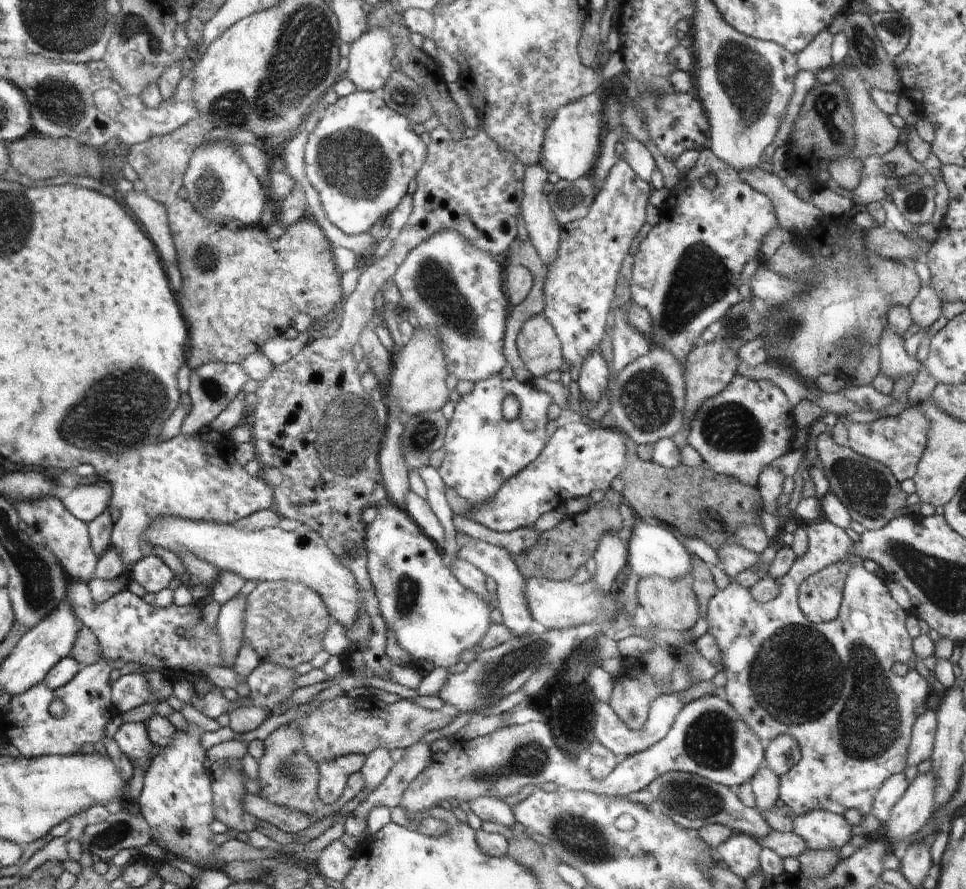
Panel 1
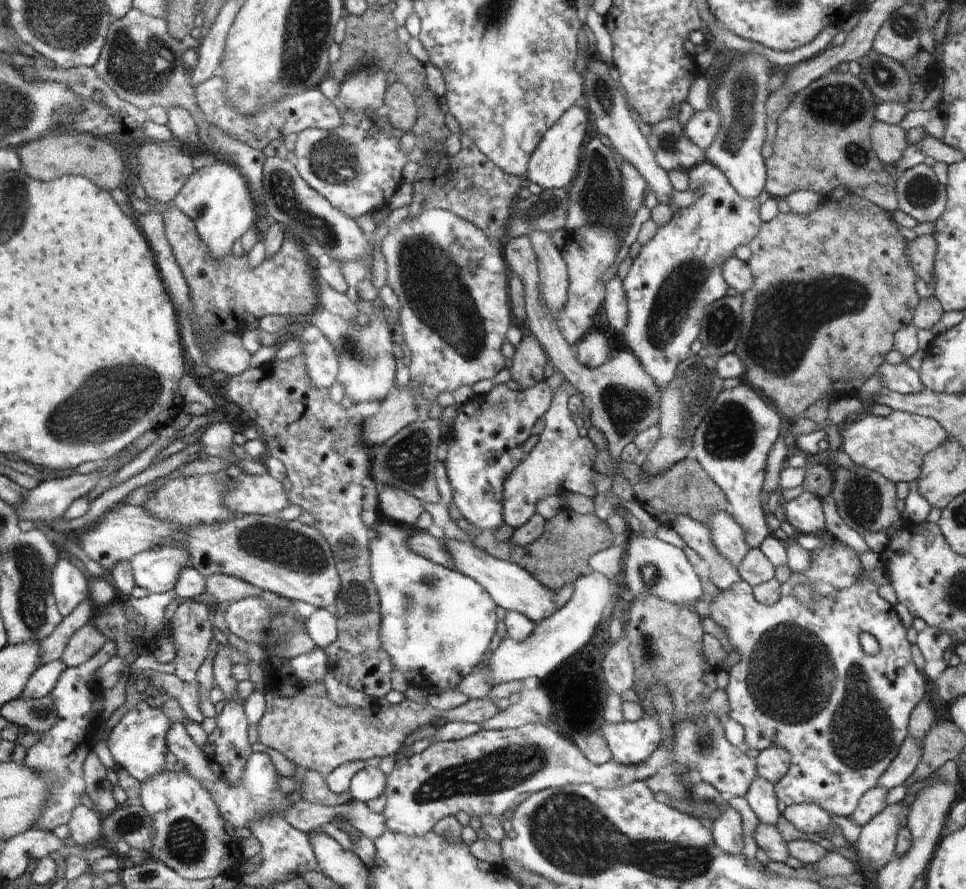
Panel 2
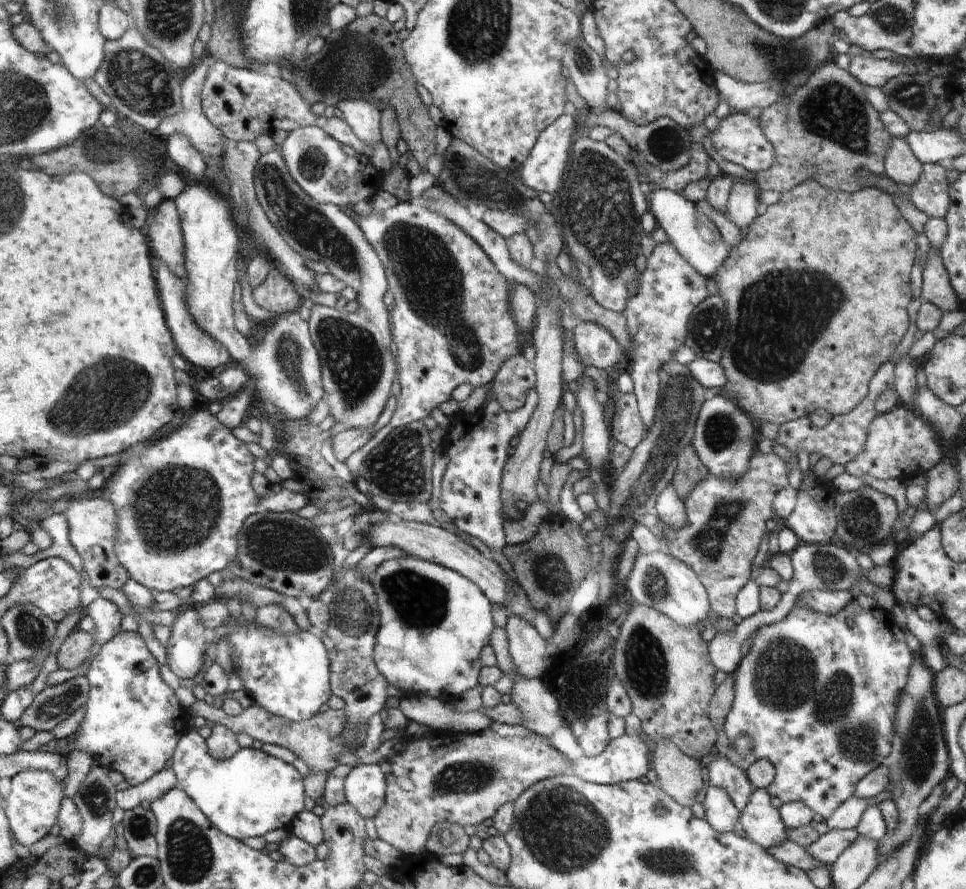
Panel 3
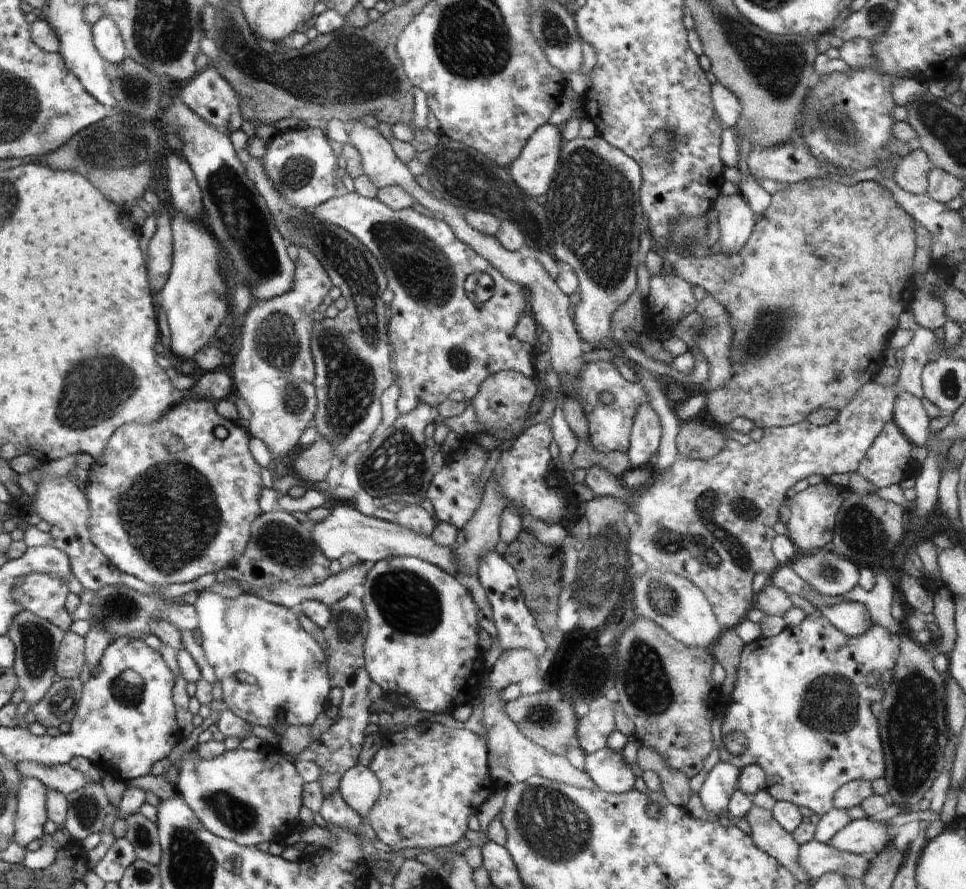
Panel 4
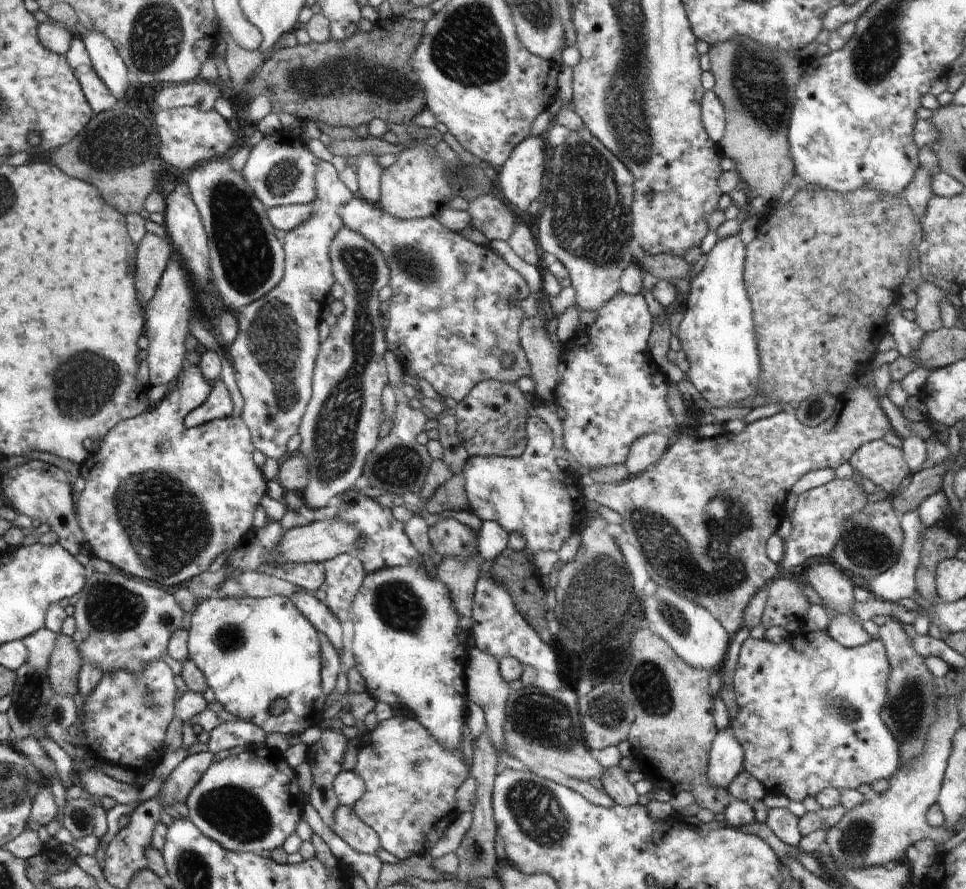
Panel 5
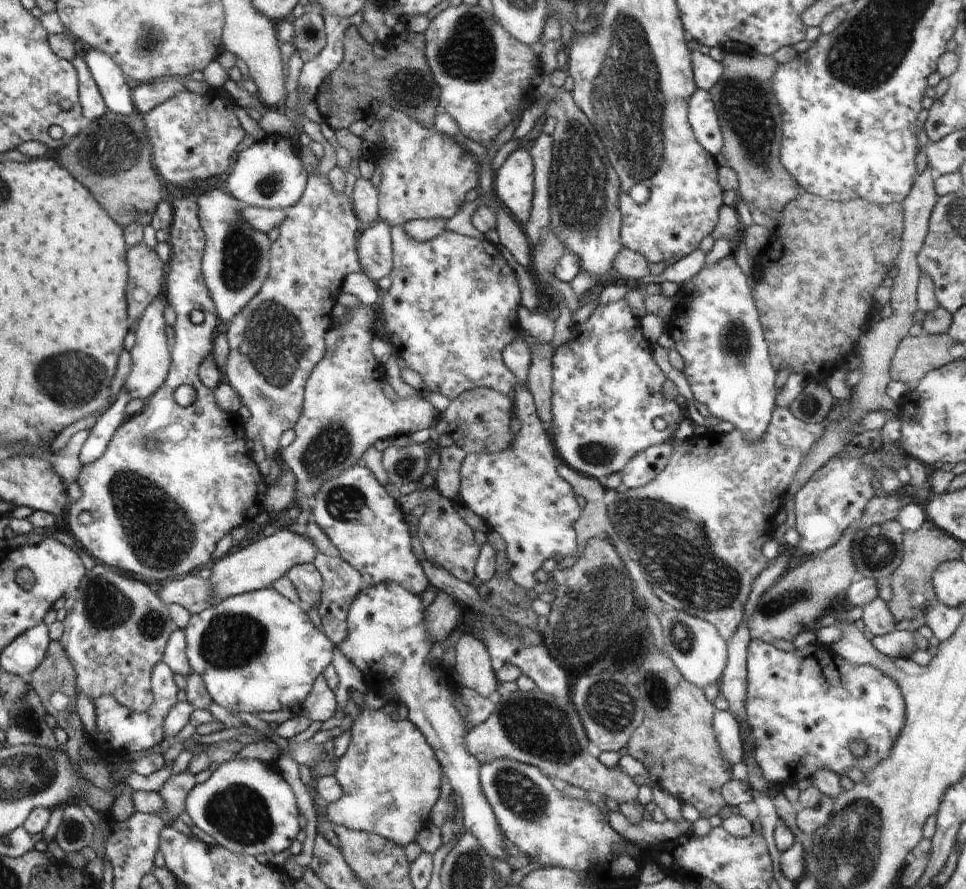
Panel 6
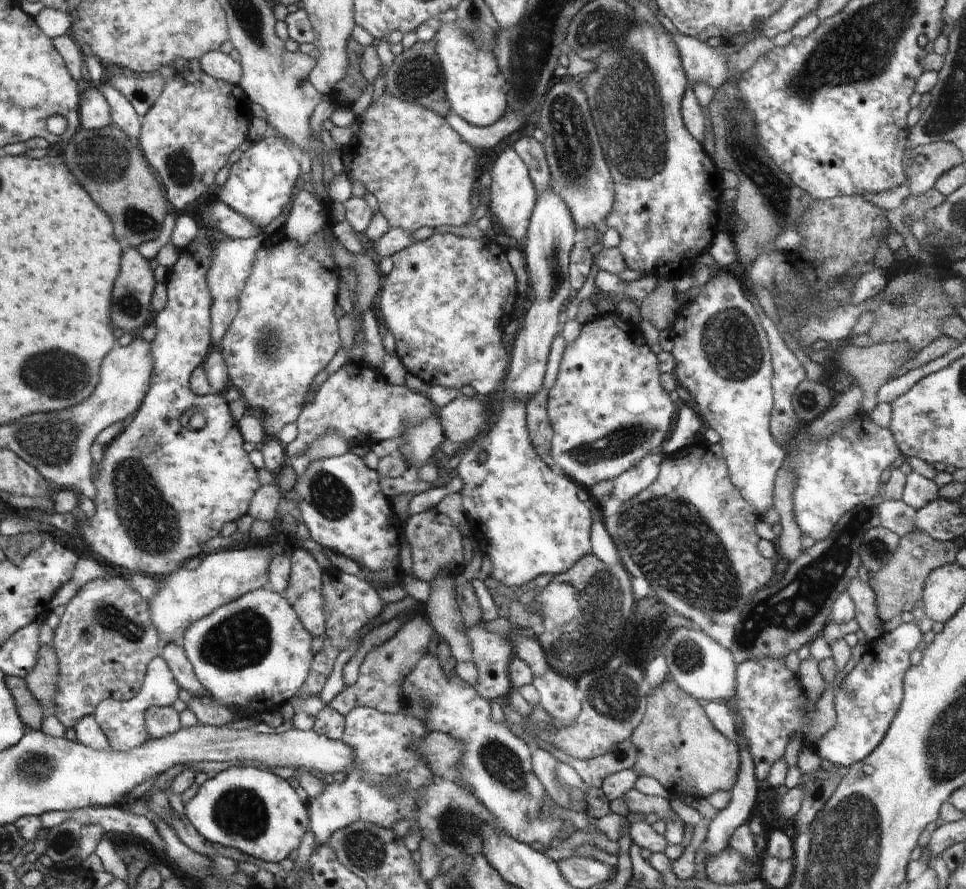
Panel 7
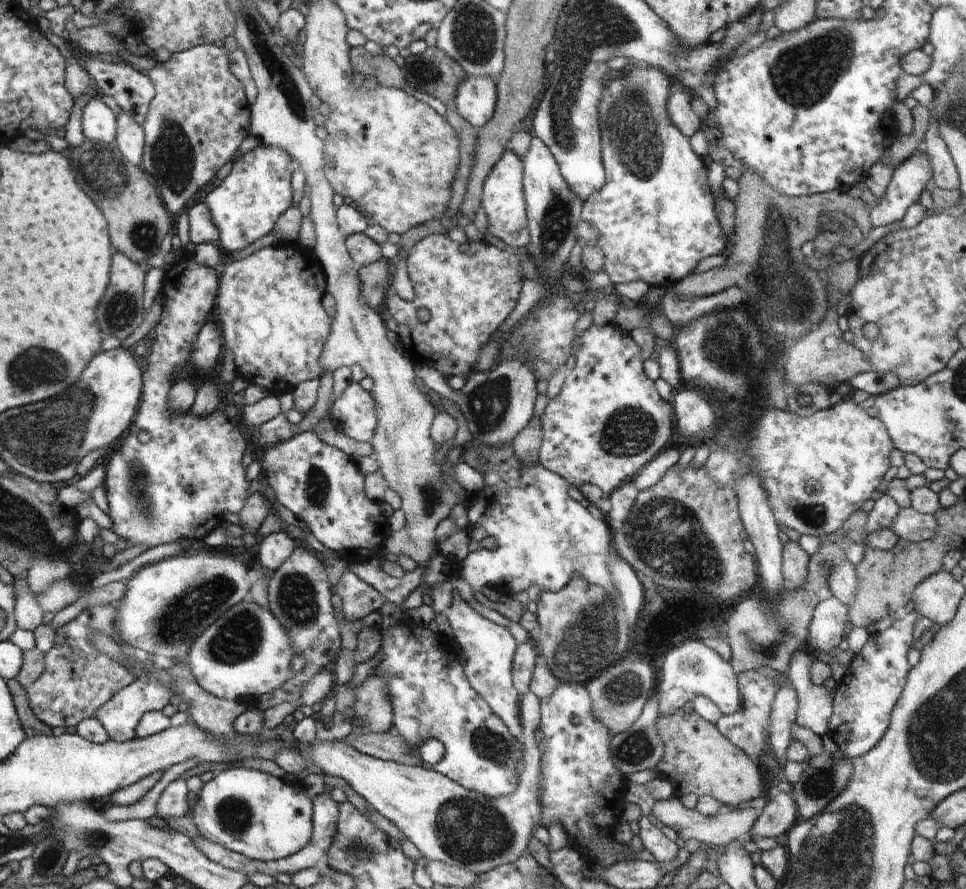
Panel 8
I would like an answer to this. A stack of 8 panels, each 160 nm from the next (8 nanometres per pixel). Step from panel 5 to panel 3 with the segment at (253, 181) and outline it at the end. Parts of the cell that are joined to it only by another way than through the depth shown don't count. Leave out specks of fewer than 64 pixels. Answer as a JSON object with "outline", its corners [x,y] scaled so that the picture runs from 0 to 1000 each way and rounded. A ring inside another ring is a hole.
{"outline":[[[314,142],[305,144],[304,147],[299,148],[292,164],[293,178],[303,201],[317,218],[320,218],[330,228],[344,228],[357,235],[362,232],[366,233],[373,225],[379,225],[379,223],[384,226],[391,216],[395,215],[399,193],[388,188],[383,180],[356,168],[345,152],[341,152],[331,143]]]}

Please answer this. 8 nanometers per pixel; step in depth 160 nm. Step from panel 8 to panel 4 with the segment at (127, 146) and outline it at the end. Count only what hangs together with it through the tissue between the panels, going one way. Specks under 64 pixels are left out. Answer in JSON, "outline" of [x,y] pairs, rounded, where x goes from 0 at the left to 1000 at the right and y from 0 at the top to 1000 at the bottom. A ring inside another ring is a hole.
{"outline":[[[106,19],[96,27],[96,47],[107,66],[115,71],[124,70],[130,62],[125,34],[114,19]]]}

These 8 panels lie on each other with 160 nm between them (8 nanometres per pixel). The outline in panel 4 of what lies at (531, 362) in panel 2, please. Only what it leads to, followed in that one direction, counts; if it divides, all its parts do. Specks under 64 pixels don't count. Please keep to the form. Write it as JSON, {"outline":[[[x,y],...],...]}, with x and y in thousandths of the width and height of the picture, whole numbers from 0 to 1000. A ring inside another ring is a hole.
{"outline":[[[533,416],[518,417],[502,425],[497,441],[489,450],[493,468],[501,478],[499,486],[510,488],[513,493],[520,494],[521,503],[529,497],[549,468],[548,459],[554,449],[556,432],[557,430],[553,425],[547,425]]]}

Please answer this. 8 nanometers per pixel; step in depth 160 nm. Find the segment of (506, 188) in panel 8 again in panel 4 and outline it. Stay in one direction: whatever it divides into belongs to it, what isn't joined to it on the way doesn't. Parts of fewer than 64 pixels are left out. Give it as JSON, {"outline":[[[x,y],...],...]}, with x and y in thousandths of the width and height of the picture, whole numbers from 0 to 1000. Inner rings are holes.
{"outline":[[[565,138],[557,144],[557,151],[549,155],[549,164],[540,169],[538,175],[525,189],[527,197],[538,211],[541,211],[549,220],[565,218],[571,205],[571,198],[577,196],[581,180],[582,146],[572,139]]]}

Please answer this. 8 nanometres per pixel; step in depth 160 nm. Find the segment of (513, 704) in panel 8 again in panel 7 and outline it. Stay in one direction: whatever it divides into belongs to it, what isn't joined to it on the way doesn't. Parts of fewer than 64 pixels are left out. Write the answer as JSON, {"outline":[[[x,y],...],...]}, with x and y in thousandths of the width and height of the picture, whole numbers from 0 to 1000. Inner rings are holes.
{"outline":[[[499,700],[488,706],[480,706],[490,731],[490,745],[495,753],[493,778],[501,787],[526,785],[529,767],[526,748],[533,736],[526,715],[501,709]]]}

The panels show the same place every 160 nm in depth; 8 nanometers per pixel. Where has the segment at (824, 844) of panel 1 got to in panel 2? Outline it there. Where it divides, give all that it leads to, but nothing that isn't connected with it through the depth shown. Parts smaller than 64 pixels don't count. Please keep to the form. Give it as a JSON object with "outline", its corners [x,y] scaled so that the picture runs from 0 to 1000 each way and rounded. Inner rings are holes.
{"outline":[[[828,903],[815,907],[810,915],[828,936],[848,939],[852,943],[865,931],[857,916],[850,907],[841,903]]]}

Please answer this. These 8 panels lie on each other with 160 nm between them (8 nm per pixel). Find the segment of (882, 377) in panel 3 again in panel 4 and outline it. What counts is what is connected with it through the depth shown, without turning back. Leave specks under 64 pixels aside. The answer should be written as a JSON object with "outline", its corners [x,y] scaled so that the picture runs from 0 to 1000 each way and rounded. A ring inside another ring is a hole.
{"outline":[[[952,367],[947,371],[943,385],[934,394],[930,430],[924,435],[916,435],[907,427],[898,430],[859,477],[847,479],[832,472],[813,480],[790,480],[792,487],[786,497],[778,496],[777,499],[768,501],[760,494],[752,494],[747,506],[730,519],[711,516],[702,511],[692,530],[680,531],[680,540],[660,555],[650,552],[641,537],[617,522],[608,526],[605,543],[615,552],[617,559],[638,559],[651,570],[654,569],[654,575],[660,578],[659,588],[652,596],[649,618],[652,624],[660,623],[663,629],[667,630],[665,638],[681,638],[712,650],[728,664],[746,705],[760,708],[782,682],[783,667],[778,664],[781,648],[785,643],[791,643],[797,650],[807,637],[798,614],[804,602],[801,591],[806,587],[806,569],[815,560],[814,553],[824,542],[841,533],[849,533],[856,540],[860,533],[887,531],[890,519],[895,514],[908,488],[913,486],[919,474],[924,472],[924,454],[929,441],[943,441],[952,450],[957,447],[953,418],[962,407],[961,400],[975,389],[974,382],[974,373]]]}

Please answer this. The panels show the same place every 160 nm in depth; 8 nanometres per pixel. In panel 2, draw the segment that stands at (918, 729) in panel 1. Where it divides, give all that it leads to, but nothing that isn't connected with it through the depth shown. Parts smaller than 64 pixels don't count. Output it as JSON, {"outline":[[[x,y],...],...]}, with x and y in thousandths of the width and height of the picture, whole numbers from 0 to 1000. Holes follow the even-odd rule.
{"outline":[[[940,827],[932,838],[928,853],[910,875],[908,884],[921,889],[927,884],[936,883],[948,866],[954,849],[953,832]]]}

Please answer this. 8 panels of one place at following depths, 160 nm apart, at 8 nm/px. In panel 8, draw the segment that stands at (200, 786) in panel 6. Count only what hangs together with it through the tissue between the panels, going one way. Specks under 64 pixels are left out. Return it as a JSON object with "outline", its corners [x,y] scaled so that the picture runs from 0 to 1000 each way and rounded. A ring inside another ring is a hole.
{"outline":[[[253,863],[236,864],[225,868],[220,876],[211,881],[204,894],[197,919],[206,938],[254,964],[271,969],[293,966],[315,955],[323,945],[324,927],[321,922],[324,922],[324,902],[319,895],[311,893],[311,886],[304,886],[304,879],[296,882],[290,874],[280,873],[280,870]]]}

